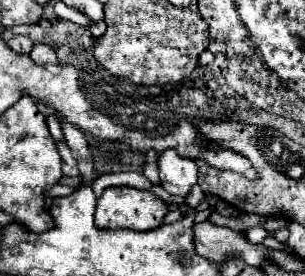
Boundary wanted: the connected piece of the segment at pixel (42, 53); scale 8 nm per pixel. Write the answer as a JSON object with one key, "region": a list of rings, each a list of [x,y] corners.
{"region":[[[44,43],[34,45],[30,57],[32,57],[36,63],[40,63],[40,65],[44,65],[44,63],[56,63],[56,51],[54,51],[50,45],[44,45]]]}

